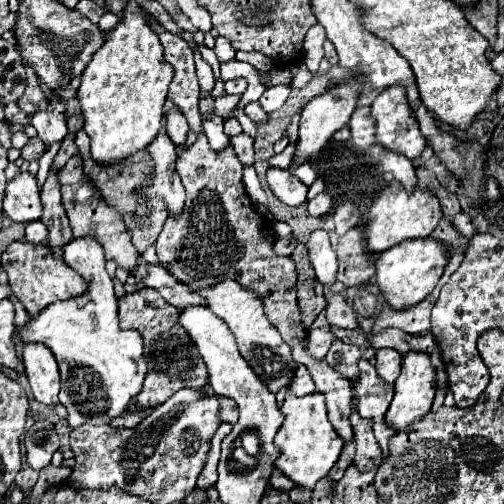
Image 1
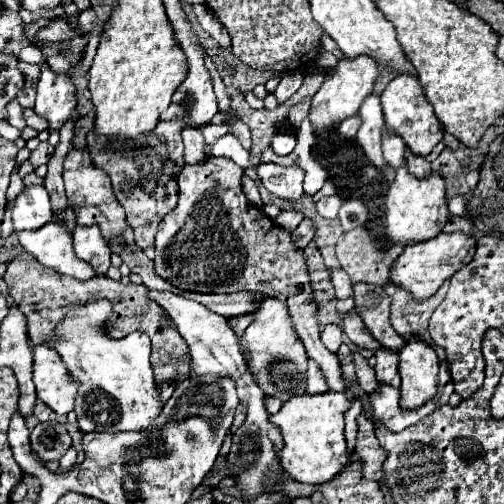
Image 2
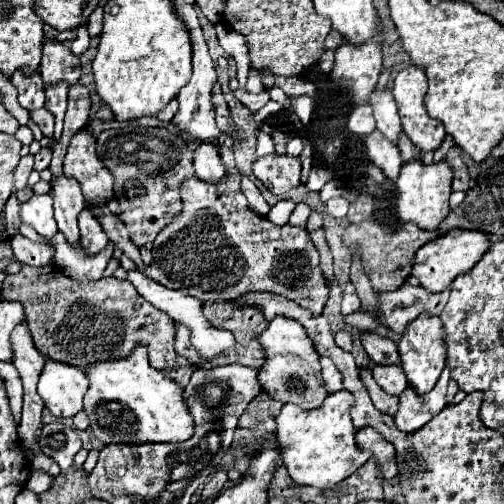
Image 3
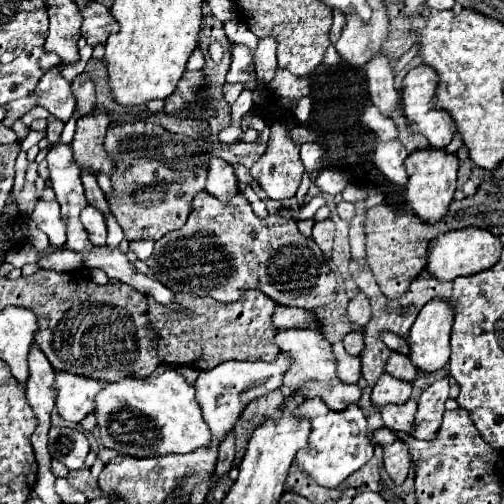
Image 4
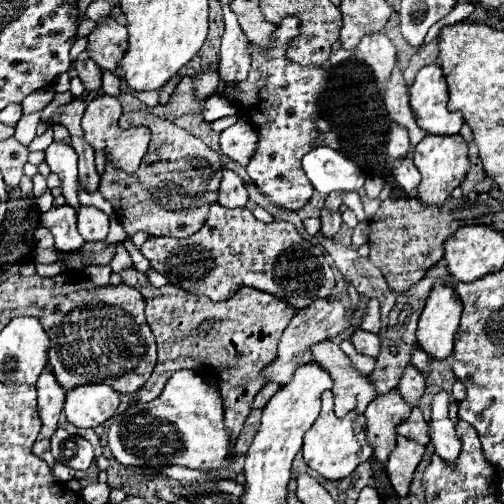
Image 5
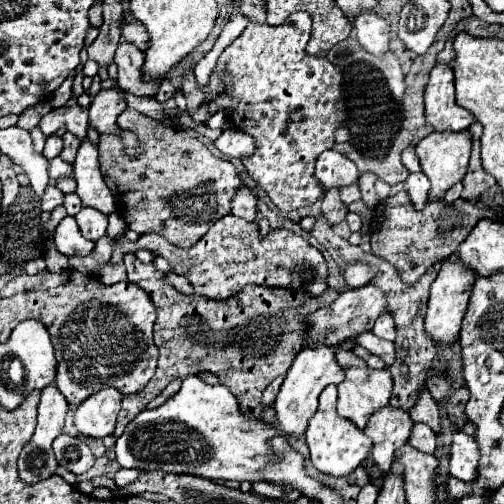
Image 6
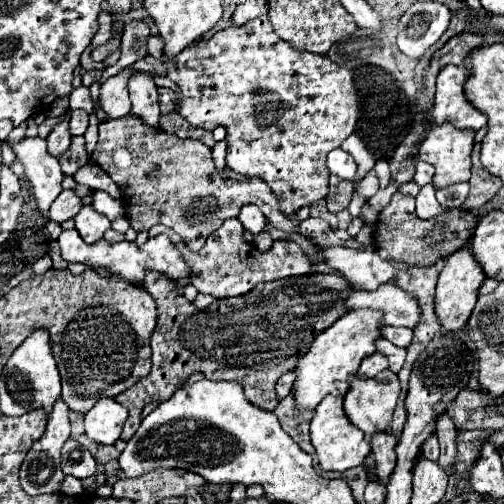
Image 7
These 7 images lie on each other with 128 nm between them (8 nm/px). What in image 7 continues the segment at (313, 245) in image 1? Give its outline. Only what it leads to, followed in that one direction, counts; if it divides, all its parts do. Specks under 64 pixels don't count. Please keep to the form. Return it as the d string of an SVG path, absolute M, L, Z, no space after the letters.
M384 326L380 332L382 332L382 336L384 336L386 340L390 340L390 342L396 344L396 346L408 346L410 340L412 340L412 330L410 330L410 328Z

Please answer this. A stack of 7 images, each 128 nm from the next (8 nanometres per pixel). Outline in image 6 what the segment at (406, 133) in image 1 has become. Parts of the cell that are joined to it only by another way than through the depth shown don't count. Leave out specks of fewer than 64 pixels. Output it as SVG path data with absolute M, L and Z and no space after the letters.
M436 64L424 88L424 116L436 132L466 130L474 120L468 110L454 102L454 76L448 64Z

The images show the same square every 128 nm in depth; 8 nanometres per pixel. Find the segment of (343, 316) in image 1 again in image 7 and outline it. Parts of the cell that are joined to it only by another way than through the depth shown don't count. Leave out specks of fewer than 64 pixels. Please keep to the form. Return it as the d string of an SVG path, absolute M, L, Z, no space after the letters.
M440 414L436 420L436 438L440 442L438 460L444 466L446 474L450 474L450 466L456 458L456 428L454 428L454 422L446 414Z

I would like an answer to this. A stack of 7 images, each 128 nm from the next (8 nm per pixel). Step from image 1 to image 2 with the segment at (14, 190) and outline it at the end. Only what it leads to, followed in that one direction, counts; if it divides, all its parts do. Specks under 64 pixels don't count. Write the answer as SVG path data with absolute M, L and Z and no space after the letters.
M24 186L24 190L8 204L14 230L36 230L54 220L50 198L44 186Z

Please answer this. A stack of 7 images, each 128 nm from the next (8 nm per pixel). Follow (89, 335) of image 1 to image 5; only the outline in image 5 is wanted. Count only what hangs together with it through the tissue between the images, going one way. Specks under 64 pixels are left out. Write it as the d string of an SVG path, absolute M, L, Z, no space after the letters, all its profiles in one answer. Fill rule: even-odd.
M92 206L78 210L78 232L88 242L102 242L108 234L108 216ZM192 370L174 372L162 394L146 404L134 404L114 416L108 428L108 446L112 456L124 466L186 466L198 470L226 468L232 454L230 434L224 428L222 396L206 386L200 374Z

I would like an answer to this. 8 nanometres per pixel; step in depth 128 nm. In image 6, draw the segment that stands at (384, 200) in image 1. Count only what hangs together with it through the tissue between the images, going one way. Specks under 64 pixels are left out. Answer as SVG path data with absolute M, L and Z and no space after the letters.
M468 130L460 132L432 132L424 140L416 144L416 154L420 158L422 172L430 178L432 188L428 192L428 200L442 200L454 184L458 184L466 170L468 170L468 158L470 158L470 146L472 146L472 136Z

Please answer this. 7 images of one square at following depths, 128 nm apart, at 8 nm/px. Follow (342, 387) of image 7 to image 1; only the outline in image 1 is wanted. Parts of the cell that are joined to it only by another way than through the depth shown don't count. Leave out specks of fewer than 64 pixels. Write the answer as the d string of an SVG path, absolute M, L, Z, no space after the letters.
M288 392L280 410L284 414L284 424L274 438L274 446L280 450L280 456L276 458L276 468L282 470L296 486L314 490L316 482L330 472L342 452L342 440L340 436L336 436L326 416L324 396L320 396L320 392L306 396L296 396Z

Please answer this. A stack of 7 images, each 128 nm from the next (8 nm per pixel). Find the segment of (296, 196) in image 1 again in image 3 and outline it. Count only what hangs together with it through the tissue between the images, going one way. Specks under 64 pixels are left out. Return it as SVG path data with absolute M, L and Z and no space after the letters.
M262 156L254 162L254 176L276 196L300 186L302 164L294 156Z

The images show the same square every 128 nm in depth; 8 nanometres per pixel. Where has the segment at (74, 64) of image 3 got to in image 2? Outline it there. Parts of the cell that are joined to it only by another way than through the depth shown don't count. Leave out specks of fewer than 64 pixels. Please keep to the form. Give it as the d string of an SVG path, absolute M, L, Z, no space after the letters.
M42 64L34 112L48 120L48 130L60 130L76 108L76 88L68 74L54 74Z

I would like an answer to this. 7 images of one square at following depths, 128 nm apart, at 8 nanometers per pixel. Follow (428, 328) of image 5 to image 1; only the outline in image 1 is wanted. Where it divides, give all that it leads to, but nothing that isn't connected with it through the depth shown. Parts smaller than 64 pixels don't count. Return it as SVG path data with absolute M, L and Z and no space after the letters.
M418 352L406 354L402 358L402 372L400 372L398 380L394 382L394 398L390 402L386 416L384 416L384 422L396 432L404 430L406 426L424 418L430 412L434 394L436 394L436 370L430 364L430 356L422 354L422 352L420 354Z

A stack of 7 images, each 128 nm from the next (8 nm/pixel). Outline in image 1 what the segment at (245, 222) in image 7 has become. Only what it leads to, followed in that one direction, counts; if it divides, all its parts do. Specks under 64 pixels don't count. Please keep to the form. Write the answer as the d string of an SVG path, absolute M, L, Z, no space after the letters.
M172 106L168 112L166 112L166 132L168 136L172 138L172 142L176 146L180 146L186 136L188 136L188 124L186 124L186 116L180 112L178 106Z

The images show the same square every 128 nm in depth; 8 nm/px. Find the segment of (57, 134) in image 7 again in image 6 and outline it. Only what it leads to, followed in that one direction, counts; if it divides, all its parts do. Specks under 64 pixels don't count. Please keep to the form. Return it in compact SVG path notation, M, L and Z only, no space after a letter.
M50 136L48 140L46 140L46 146L44 146L44 156L47 159L52 159L56 156L59 156L60 150L62 150L62 138L60 136Z

